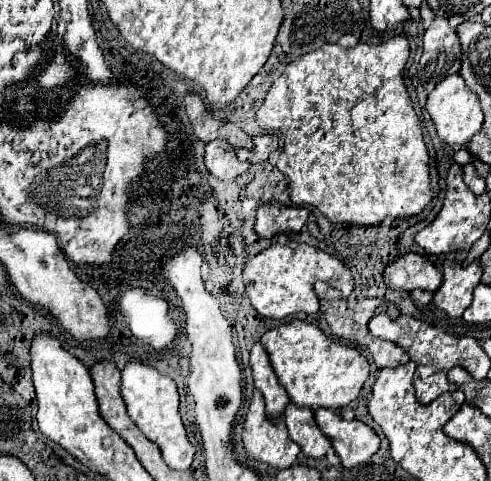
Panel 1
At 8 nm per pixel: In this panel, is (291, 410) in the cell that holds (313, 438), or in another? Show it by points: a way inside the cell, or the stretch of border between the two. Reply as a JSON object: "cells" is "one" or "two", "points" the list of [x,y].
{"cells":"one","points":[[300,436],[294,434]]}

